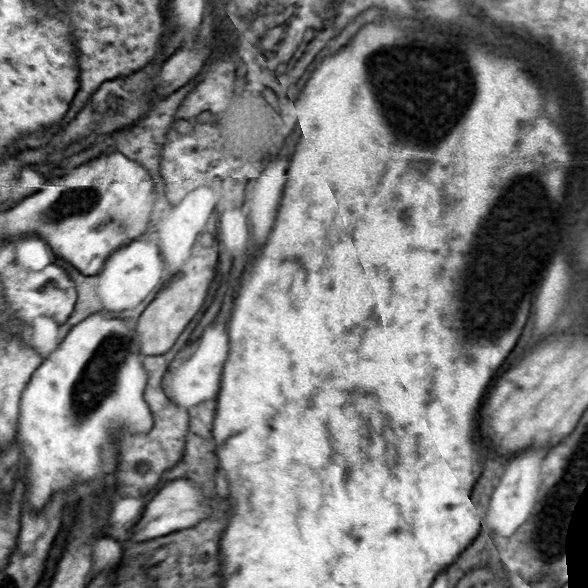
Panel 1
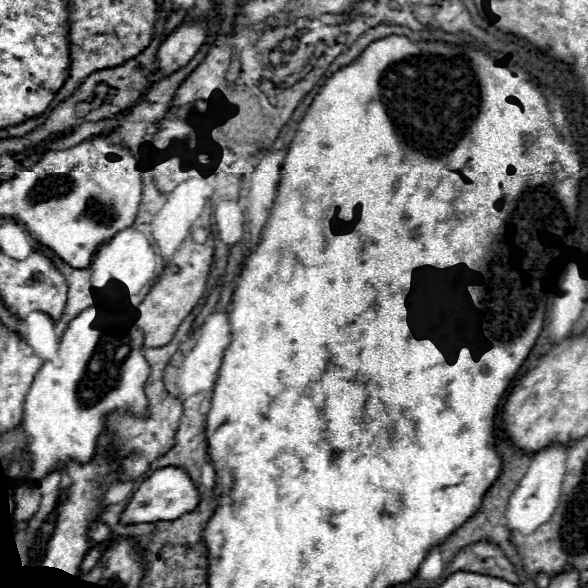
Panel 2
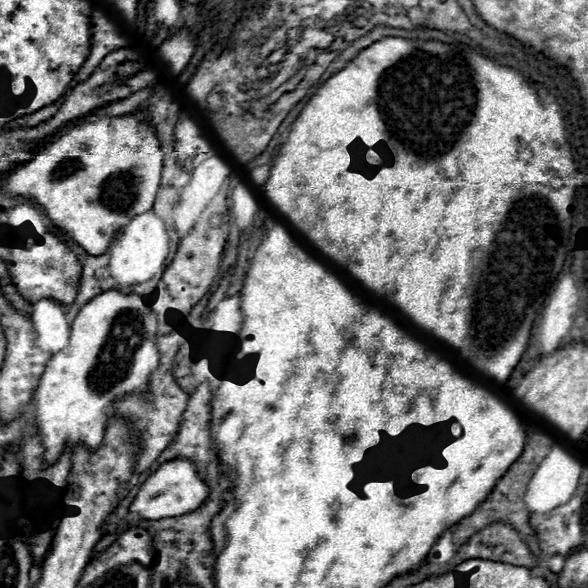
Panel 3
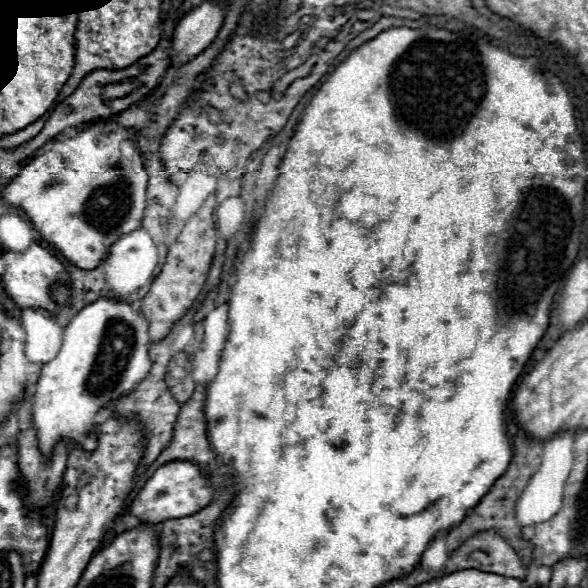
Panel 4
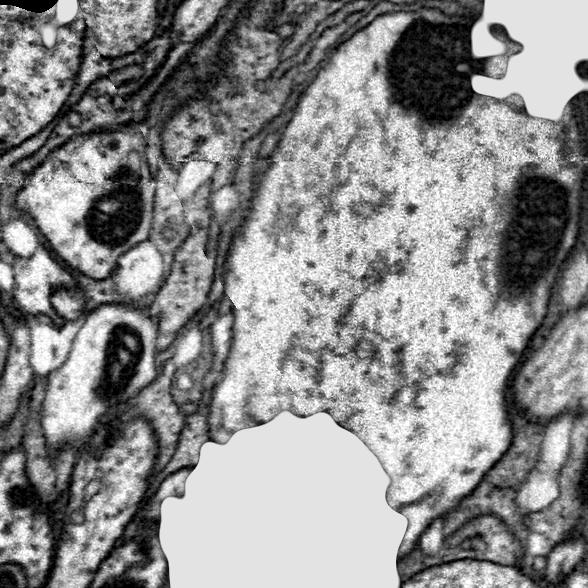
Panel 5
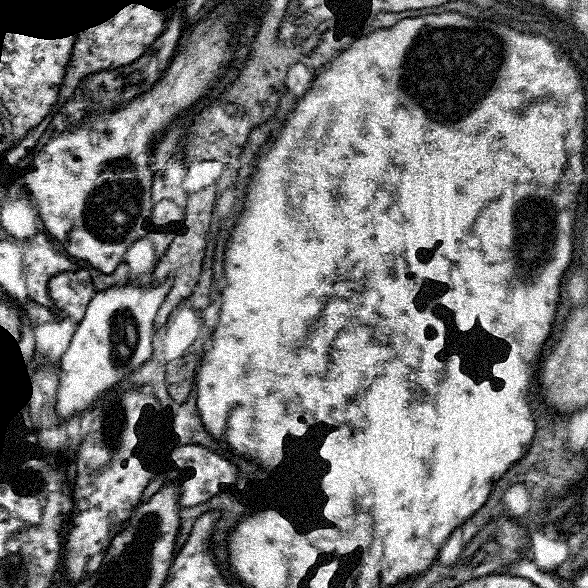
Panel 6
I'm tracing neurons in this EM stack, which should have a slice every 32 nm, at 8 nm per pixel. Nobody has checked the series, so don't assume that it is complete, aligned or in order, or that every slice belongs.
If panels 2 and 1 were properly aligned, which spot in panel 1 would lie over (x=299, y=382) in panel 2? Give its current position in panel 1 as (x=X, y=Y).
(x=301, y=394)

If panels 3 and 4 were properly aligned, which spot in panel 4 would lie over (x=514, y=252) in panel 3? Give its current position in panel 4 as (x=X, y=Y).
(x=526, y=239)

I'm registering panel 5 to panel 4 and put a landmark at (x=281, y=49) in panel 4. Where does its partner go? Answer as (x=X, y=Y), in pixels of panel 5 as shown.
(x=276, y=38)

